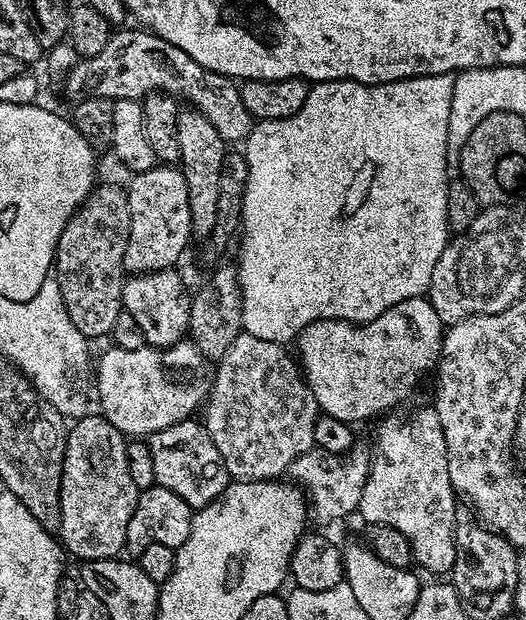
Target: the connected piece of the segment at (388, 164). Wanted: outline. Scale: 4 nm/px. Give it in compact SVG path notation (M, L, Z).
M447 72L447 73L446 73L446 74L430 74L430 75L429 75L429 76L415 76L415 77L414 77L414 78L410 78L410 79L409 79L409 80L395 80L395 81L394 81L394 82L386 82L386 83L385 83L385 84L363 84L363 83L362 83L362 82L358 82L358 81L357 81L357 80L322 80L322 81L319 81L319 82L316 82L316 83L313 83L313 84L312 84L312 85L311 85L311 87L309 87L309 89L308 89L308 97L307 97L307 98L306 98L306 102L302 102L302 110L298 110L298 114L290 114L290 118L278 118L278 119L277 119L277 120L261 120L261 121L259 121L259 122L256 122L256 123L253 123L253 125L252 125L252 128L251 128L251 132L250 132L250 133L249 133L249 135L248 135L248 136L247 136L247 139L245 139L245 140L244 140L244 141L243 141L243 144L242 144L242 147L244 147L244 148L242 148L242 155L243 155L243 158L244 158L244 160L245 160L245 162L246 162L246 163L247 163L247 164L248 164L248 181L246 181L246 183L245 183L245 188L244 188L244 196L243 196L243 200L242 200L242 202L241 202L241 212L240 212L240 228L241 228L241 229L242 229L242 231L241 231L241 232L240 232L240 233L239 233L239 236L238 236L238 243L239 243L239 242L240 242L240 264L239 264L239 263L237 263L237 264L236 264L236 265L235 265L235 269L236 269L236 277L237 277L237 278L238 278L238 282L239 282L239 283L240 283L240 293L241 293L241 294L242 294L242 322L243 322L243 323L244 323L244 331L245 331L245 332L249 332L249 333L250 333L250 334L254 334L254 338L266 338L266 342L274 342L274 343L275 343L275 344L283 344L283 345L285 345L285 346L288 346L288 345L291 345L291 343L290 343L290 342L291 342L291 340L292 340L292 343L293 343L293 341L295 341L295 340L296 340L296 339L297 339L297 337L299 337L299 334L300 334L300 332L301 332L301 331L302 331L302 330L303 330L303 328L305 328L305 327L306 327L306 326L310 326L310 325L311 325L311 324L313 324L313 323L314 323L314 322L318 322L318 321L319 321L319 320L346 320L346 321L348 321L348 323L350 323L350 324L369 324L369 322L371 322L371 321L372 321L372 320L373 320L373 319L374 319L374 318L378 318L378 317L379 317L379 316L381 316L381 314L382 314L382 313L383 313L383 312L388 312L388 311L389 311L389 310L390 310L390 306L398 306L398 302L406 302L406 298L414 298L414 297L415 297L415 296L422 296L422 295L425 295L425 293L427 293L427 291L428 291L428 287L429 287L429 286L430 286L430 278L431 278L431 277L432 277L432 275L433 275L433 274L434 274L434 266L438 266L438 258L442 258L442 250L443 250L443 249L444 249L444 247L445 247L445 246L447 246L447 245L448 245L448 241L449 241L449 239L450 239L450 231L449 231L449 229L448 229L448 222L447 222L447 190L448 190L448 183L449 183L449 181L450 181L450 169L449 169L449 167L448 167L448 163L447 163L447 162L446 162L446 154L447 154L447 153L448 153L448 123L449 123L449 122L450 122L450 98L451 98L451 97L452 97L452 95L453 95L453 94L454 94L454 82L455 82L455 81L456 81L456 76L455 76L455 75L453 75L453 73L450 73L450 72Z

